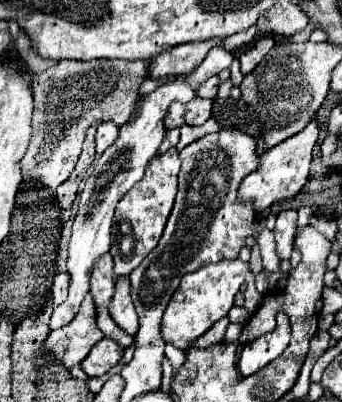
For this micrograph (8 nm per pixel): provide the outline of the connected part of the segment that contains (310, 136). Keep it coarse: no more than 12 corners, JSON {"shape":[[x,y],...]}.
{"shape":[[319,123],[261,155],[239,191],[255,211],[295,197],[309,179]]}

